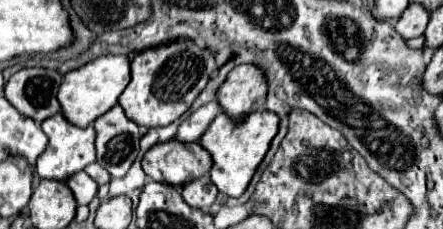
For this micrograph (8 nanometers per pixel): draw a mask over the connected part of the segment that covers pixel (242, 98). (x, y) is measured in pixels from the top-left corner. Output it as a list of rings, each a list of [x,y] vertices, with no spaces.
[[[241,64],[233,68],[217,92],[217,100],[225,114],[239,120],[255,110],[265,108],[267,80],[265,70],[255,64]]]

